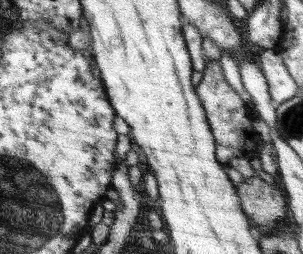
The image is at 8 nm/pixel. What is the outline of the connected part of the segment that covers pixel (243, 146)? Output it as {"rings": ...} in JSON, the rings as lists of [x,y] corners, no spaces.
{"rings":[[[209,61],[205,63],[205,69],[202,71],[203,77],[199,85],[195,87],[199,101],[203,105],[203,111],[209,123],[209,129],[215,139],[216,159],[221,165],[229,163],[230,159],[235,157],[250,157],[257,150],[260,137],[253,129],[253,115],[239,94],[225,80],[221,63],[219,61]]]}

